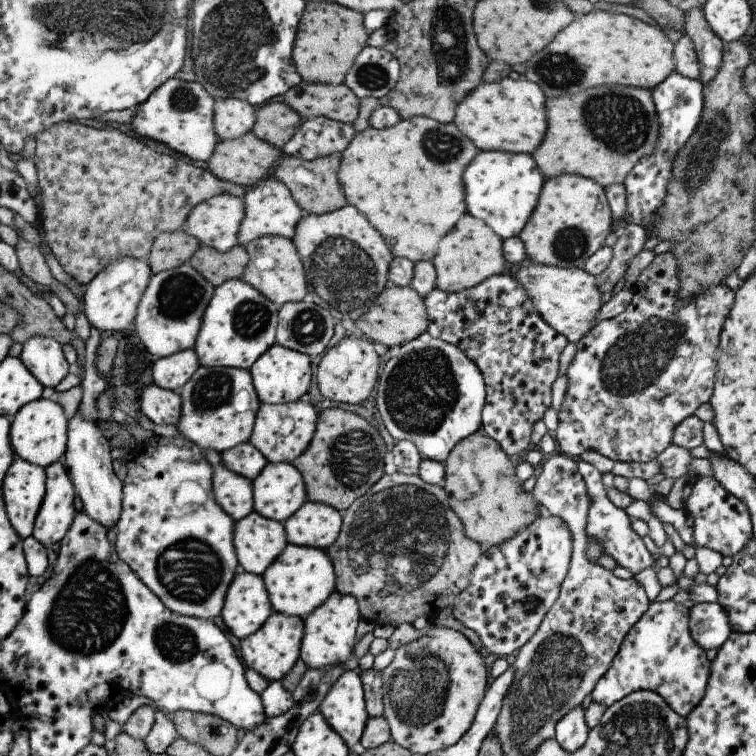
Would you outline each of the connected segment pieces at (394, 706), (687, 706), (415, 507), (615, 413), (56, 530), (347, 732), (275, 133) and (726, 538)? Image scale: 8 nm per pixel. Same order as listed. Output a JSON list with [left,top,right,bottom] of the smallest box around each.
[[381,624,490,755],[590,600,710,717],[325,473,481,625],[551,253,734,462],[31,461,75,547],[317,670,369,748],[251,99,302,148],[683,477,751,557]]

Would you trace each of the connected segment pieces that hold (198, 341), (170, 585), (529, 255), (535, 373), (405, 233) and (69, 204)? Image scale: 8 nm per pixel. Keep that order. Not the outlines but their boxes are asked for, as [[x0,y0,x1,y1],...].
[[192,279,277,370],[114,433,239,620],[517,174,612,269],[422,275,567,456],[337,117,478,263],[34,122,247,286]]

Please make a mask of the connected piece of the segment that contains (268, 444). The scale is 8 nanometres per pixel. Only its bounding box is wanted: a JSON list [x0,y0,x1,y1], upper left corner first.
[248,399,318,463]

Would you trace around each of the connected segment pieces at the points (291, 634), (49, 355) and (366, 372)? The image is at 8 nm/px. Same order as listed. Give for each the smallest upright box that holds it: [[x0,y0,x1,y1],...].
[[239,612,303,682],[18,335,72,388],[315,336,379,404]]

